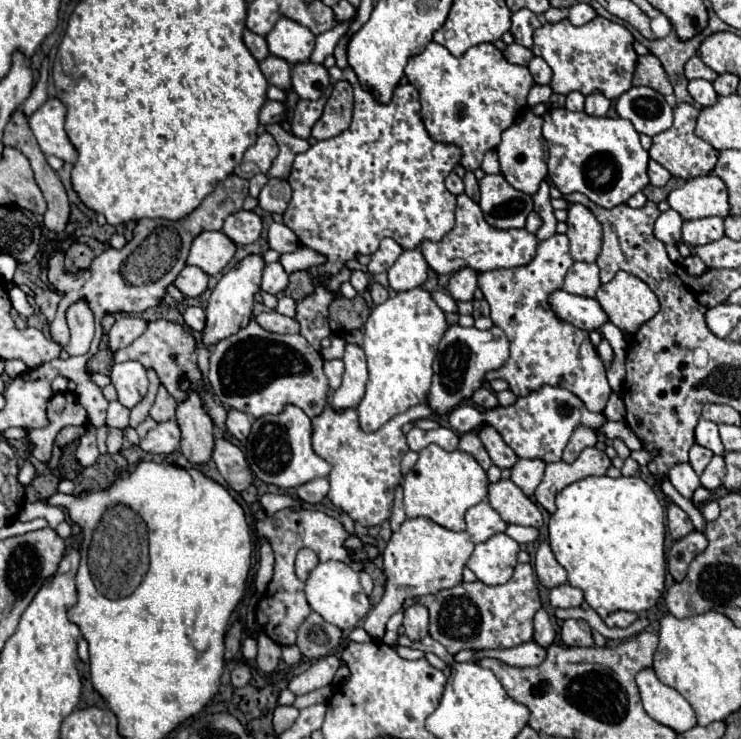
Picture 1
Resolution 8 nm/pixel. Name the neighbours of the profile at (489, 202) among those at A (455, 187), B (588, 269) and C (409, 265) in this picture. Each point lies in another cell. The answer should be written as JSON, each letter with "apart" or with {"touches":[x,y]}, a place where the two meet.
{"A":"apart","B":"apart","C":"apart"}

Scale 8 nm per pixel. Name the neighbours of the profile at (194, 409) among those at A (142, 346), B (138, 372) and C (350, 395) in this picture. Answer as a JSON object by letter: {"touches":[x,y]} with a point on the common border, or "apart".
{"A":{"touches":[203,407]},"B":"apart","C":"apart"}

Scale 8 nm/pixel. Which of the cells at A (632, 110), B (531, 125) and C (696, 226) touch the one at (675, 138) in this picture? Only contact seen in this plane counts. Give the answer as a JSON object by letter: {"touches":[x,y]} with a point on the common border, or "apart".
{"A":{"touches":[669,127]},"B":"apart","C":"apart"}

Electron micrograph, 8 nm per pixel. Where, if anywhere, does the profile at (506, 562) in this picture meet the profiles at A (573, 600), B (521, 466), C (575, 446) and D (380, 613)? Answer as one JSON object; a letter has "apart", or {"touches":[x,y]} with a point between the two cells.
{"A":"apart","B":"apart","C":"apart","D":{"touches":[469,555]}}

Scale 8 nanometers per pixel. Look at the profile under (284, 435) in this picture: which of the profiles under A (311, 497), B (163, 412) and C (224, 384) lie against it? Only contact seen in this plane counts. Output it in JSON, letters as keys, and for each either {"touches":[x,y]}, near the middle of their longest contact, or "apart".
{"A":{"touches":[310,480]},"B":"apart","C":{"touches":[283,409]}}

